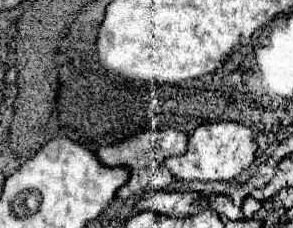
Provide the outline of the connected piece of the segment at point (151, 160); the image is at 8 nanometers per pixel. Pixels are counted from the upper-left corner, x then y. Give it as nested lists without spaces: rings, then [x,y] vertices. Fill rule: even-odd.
[[[152,127],[144,133],[134,135],[132,139],[126,139],[126,141],[118,143],[118,145],[100,147],[98,149],[98,159],[100,159],[102,165],[106,165],[106,167],[120,165],[120,167],[126,167],[130,171],[128,183],[116,193],[116,197],[122,199],[124,203],[128,199],[142,199],[142,195],[146,195],[146,191],[150,191],[150,187],[152,187],[152,173],[158,173],[158,177],[160,177],[162,169],[164,169],[163,162],[166,158],[183,155],[187,149],[188,137],[190,135],[180,133],[178,129],[172,129],[172,127]],[[170,149],[174,149],[174,155],[170,153]]]

